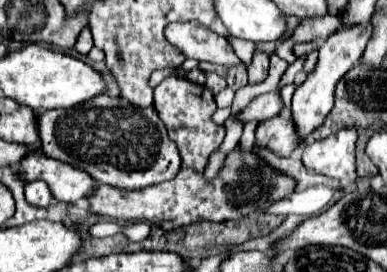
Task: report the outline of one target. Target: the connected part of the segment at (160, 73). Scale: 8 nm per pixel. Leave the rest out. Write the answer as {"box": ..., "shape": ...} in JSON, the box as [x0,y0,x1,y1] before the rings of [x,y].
{"box":[151,68,189,88],"shape":[[[157,68],[153,74],[151,74],[151,86],[155,88],[157,84],[161,84],[165,78],[169,78],[169,76],[177,76],[177,78],[187,78],[187,74],[189,74],[189,70],[185,70],[185,68]]]}

